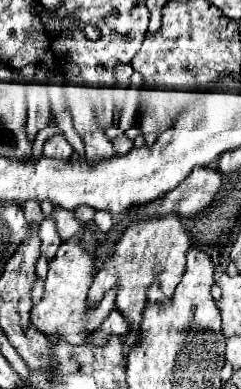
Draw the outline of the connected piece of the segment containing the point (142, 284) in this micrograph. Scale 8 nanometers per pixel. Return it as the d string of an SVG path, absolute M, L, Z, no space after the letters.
M166 215L158 219L146 219L132 223L122 239L116 243L114 255L104 259L102 269L98 271L90 291L88 291L88 307L96 307L106 291L116 287L116 309L124 315L124 319L130 323L128 335L124 339L124 359L134 345L138 345L138 329L142 321L142 311L148 305L148 289L158 281L158 287L166 297L172 297L178 281L182 279L184 267L186 267L186 251L190 249L190 237L180 223L176 215Z

